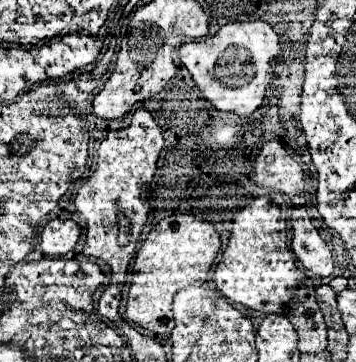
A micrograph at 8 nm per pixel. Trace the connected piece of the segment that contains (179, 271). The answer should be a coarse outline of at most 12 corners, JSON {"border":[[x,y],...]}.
{"border":[[211,222],[155,224],[135,256],[125,318],[169,334],[173,294],[203,284]]}

